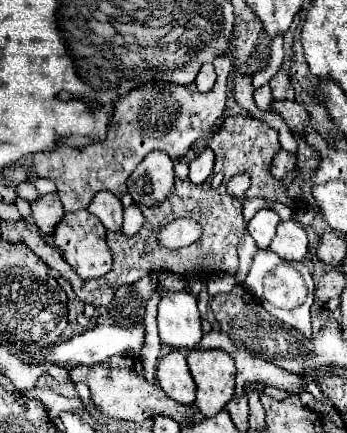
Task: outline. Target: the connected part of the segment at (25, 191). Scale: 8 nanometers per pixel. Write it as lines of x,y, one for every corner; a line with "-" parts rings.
27,180
27,182
21,182
19,186
17,186
17,196
19,198
25,198
25,200
33,200
33,198
39,198
39,194
37,194
37,190
35,190
35,186

